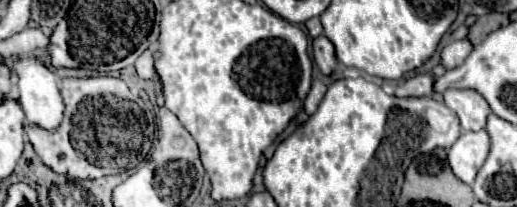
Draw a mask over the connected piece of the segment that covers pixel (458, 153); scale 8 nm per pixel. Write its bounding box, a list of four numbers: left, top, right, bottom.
[448,131,490,185]

